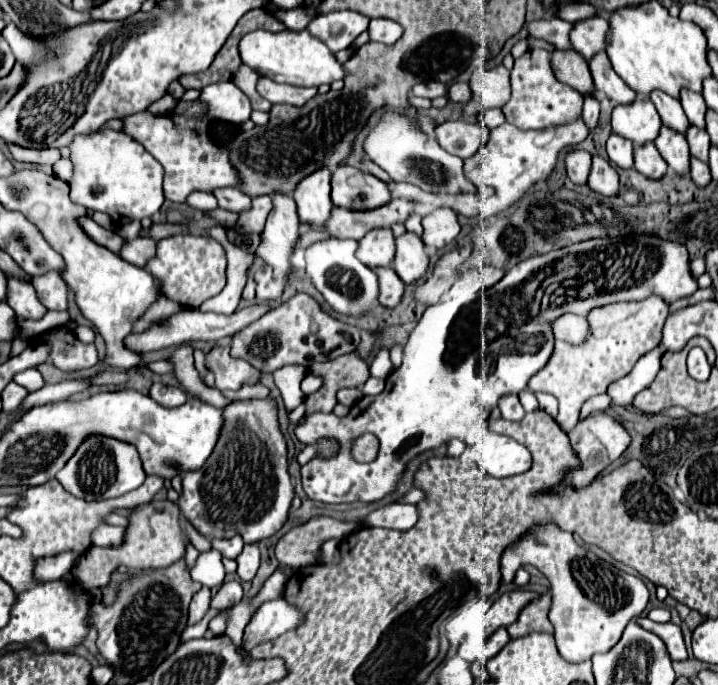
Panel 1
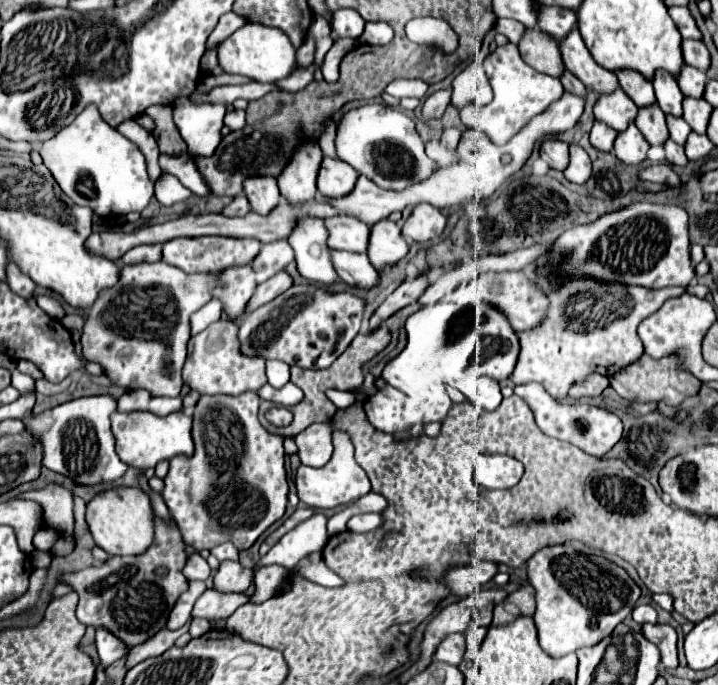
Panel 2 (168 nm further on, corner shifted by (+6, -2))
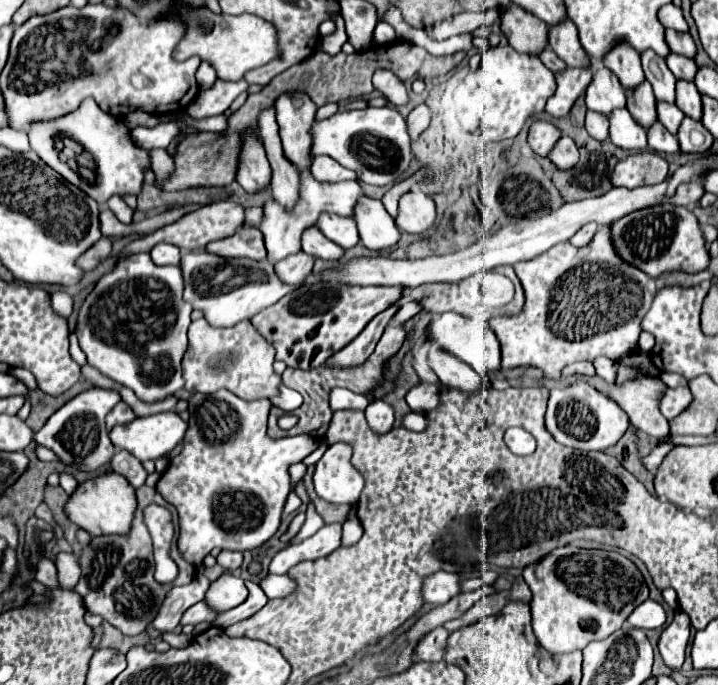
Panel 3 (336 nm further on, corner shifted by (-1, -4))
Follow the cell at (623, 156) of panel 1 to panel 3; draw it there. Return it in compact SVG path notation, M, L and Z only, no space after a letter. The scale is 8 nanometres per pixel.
M589 110L587 118L585 118L585 128L599 142L609 138L609 118L603 116L603 114L597 114L597 112Z

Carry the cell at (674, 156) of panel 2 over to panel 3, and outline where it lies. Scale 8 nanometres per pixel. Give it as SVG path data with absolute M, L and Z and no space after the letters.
M661 122L653 124L653 128L647 130L647 142L649 142L649 150L657 154L679 154L681 152L677 138L665 132L665 128L661 128Z

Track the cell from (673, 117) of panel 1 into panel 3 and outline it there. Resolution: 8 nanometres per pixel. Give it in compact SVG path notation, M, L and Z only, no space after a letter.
M621 44L621 48L613 48L603 62L611 72L617 74L619 82L627 90L635 90L639 84L645 82L645 72L641 68L641 56L629 44Z

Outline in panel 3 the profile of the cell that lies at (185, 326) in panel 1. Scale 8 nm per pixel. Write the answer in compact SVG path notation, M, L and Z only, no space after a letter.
M297 252L297 254L287 256L281 262L277 262L275 272L277 272L277 276L283 284L297 286L297 284L303 284L305 278L309 276L309 272L313 268L313 262L315 262L313 256L309 256L305 252Z

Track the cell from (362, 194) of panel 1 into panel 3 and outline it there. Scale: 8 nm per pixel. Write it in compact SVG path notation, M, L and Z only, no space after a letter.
M315 156L311 164L311 174L319 182L343 182L343 180L357 180L357 172L343 168L329 156Z

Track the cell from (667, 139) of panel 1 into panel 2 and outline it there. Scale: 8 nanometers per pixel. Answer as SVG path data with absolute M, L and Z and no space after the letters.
M642 106L642 108L638 108L634 124L652 146L660 146L670 136L668 128L666 128L664 112L658 106Z

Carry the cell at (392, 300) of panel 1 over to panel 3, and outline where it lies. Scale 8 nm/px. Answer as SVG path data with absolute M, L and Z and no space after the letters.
M311 226L303 232L303 238L301 238L301 244L303 244L303 250L315 258L321 258L321 260L329 260L329 262L337 262L345 256L345 250L339 248L337 244L329 242L321 230L317 230L317 226Z

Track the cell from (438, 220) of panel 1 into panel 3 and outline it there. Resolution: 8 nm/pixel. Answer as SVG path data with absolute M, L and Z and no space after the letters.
M407 192L399 200L399 216L395 218L397 228L409 234L425 234L433 228L437 218L435 202L423 192Z

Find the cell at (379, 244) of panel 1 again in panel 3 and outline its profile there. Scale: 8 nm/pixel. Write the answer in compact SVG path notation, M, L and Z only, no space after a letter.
M321 216L321 220L317 220L317 228L335 244L339 244L341 248L349 250L353 246L359 244L359 232L357 232L357 224L351 218L341 218L341 216Z

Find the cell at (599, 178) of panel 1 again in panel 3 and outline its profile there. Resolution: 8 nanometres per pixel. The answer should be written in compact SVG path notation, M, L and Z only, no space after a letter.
M561 136L561 140L557 142L557 148L549 160L559 170L571 170L579 162L579 148L575 146L575 142L569 136Z

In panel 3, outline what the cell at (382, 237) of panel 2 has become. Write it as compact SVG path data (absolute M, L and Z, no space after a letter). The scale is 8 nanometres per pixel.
M365 198L357 206L357 216L353 216L357 222L361 244L369 250L385 250L397 246L401 240L401 232L395 224L395 220L387 214L381 200Z

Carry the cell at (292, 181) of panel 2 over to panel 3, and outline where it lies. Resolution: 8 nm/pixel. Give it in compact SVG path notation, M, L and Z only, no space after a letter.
M297 92L279 96L275 112L285 158L299 170L307 170L311 166L311 128L315 122L317 106L309 100L309 96Z

